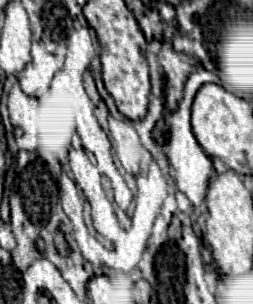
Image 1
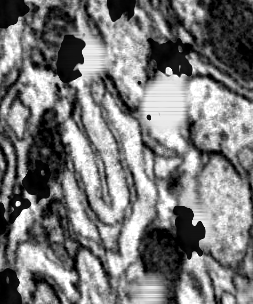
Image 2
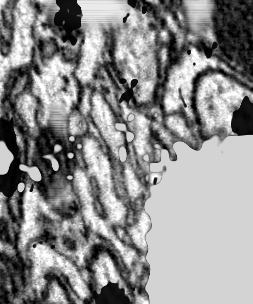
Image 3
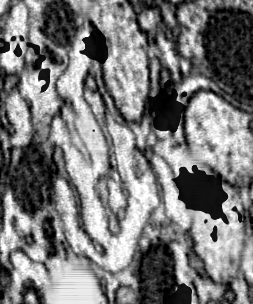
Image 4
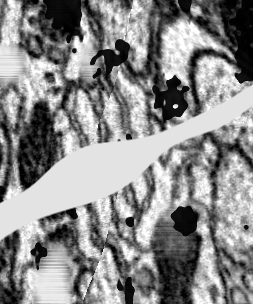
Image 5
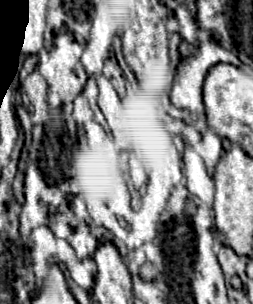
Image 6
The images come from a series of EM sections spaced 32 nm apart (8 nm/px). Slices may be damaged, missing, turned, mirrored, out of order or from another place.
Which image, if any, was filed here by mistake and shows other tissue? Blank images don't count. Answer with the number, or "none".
none

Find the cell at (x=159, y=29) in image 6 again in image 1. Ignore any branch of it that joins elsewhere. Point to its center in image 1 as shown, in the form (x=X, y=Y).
(x=124, y=49)

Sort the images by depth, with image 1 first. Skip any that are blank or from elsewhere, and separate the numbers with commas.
1, 4, 6, 3, 5, 2

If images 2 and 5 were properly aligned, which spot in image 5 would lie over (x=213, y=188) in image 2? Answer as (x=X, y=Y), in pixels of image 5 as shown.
(x=228, y=181)

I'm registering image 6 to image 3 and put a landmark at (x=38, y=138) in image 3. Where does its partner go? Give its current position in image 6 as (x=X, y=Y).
(x=45, y=122)

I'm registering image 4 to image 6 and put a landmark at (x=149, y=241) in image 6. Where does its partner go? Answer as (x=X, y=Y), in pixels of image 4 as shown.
(x=126, y=265)

